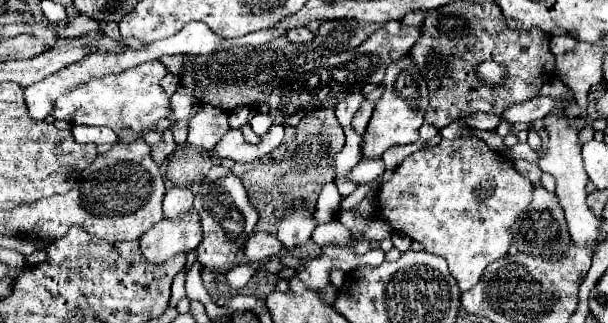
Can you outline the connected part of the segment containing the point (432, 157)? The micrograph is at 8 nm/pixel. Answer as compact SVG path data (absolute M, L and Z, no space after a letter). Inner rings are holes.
M466 136L458 140L440 140L436 146L428 146L426 150L418 150L408 156L382 184L377 199L378 212L368 216L356 216L356 212L352 210L342 210L338 214L338 220L346 228L350 228L352 234L362 234L370 226L370 220L380 218L390 222L396 232L402 232L412 240L420 242L426 252L442 256L448 262L450 272L456 278L460 290L470 290L480 280L480 274L490 262L508 254L508 248L512 244L510 226L530 204L532 182L518 174L514 164L506 156L490 150L486 142L476 136Z

